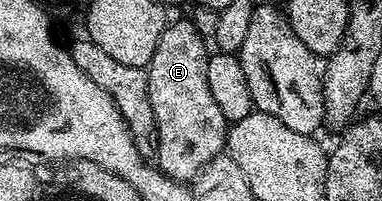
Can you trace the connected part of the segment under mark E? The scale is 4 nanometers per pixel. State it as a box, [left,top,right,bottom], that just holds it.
[147,21,227,181]

